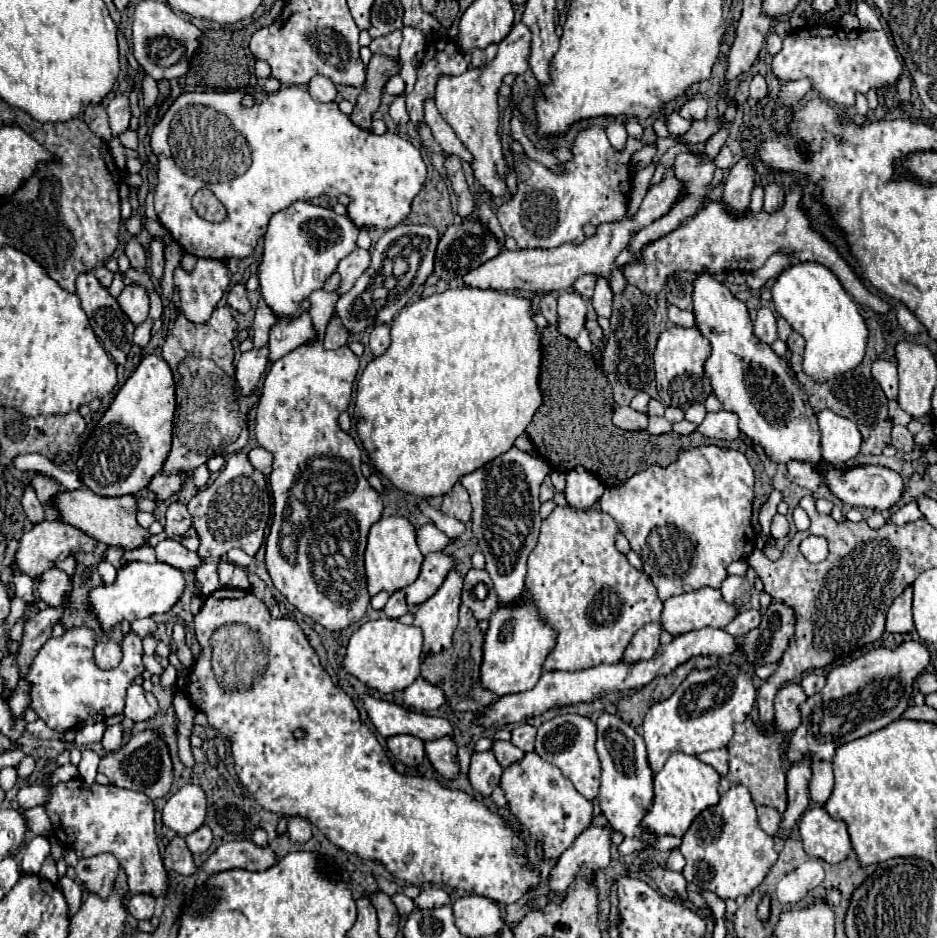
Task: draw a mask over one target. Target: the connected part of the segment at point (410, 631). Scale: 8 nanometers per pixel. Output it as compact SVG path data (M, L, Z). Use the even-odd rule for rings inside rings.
M376 619L360 625L346 647L344 667L350 675L380 693L406 689L420 675L422 631L416 625L402 625L396 619Z

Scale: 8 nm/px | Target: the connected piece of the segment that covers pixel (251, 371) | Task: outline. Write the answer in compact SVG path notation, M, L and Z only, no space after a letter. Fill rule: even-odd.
M266 347L242 353L240 361L236 363L236 383L244 397L248 397L256 391L266 365L268 365L268 349Z

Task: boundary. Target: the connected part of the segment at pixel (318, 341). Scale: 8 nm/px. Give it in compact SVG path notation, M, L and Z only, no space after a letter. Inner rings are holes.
M356 247L356 249L354 249L348 257L344 257L344 259L340 261L340 265L338 265L338 273L342 275L340 291L338 291L336 295L328 295L326 291L314 291L314 293L310 295L312 307L310 307L308 313L310 313L310 317L312 317L312 327L314 327L314 331L316 331L316 339L310 341L310 343L306 343L306 345L296 347L294 351L290 351L290 353L284 355L282 359L274 361L274 367L268 371L266 381L264 381L264 387L262 387L262 395L260 395L260 401L258 401L258 413L256 413L256 427L254 427L254 435L256 435L258 443L260 443L266 451L270 451L270 453L274 455L272 473L268 475L270 487L272 487L272 499L274 499L274 519L272 519L272 525L270 525L270 533L268 533L268 537L266 537L266 557L264 557L266 569L268 569L268 573L270 573L270 577L272 577L274 587L276 587L276 589L278 589L278 591L280 591L298 611L302 611L304 615L312 617L316 623L324 625L324 627L330 629L330 631L340 631L340 629L348 627L350 623L360 621L360 619L364 617L364 613L366 613L366 607L370 605L370 595L368 595L368 589L366 589L366 575L364 575L364 549L366 549L368 529L370 529L372 523L376 523L376 521L380 519L380 515L382 515L382 501L380 501L380 495L378 495L378 493L368 485L368 481L362 477L362 471L360 471L360 449L358 449L358 445L354 443L354 439L338 427L338 415L340 415L342 411L346 411L346 407L348 407L348 403L350 403L352 383L354 383L356 371L358 371L358 355L354 355L354 353L350 351L348 345L338 347L338 349L324 349L324 345L322 345L322 341L324 341L324 331L326 331L326 325L328 325L328 321L330 321L330 317L332 317L336 299L356 283L356 279L368 269L368 263L370 263L370 253L364 251L364 249L360 249L360 247ZM300 401L306 403L304 411L298 411L298 403L300 403Z

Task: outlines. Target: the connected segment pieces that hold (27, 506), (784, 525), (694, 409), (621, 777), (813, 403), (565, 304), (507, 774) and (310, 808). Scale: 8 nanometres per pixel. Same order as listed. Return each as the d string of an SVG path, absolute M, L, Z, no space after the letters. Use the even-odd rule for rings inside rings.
M32 487L24 489L24 497L22 497L22 507L26 517L36 525L44 521L44 509L40 507L40 501L36 499L36 491L32 491Z
M776 513L776 515L774 515L774 521L772 521L772 537L784 539L784 537L788 535L788 531L790 531L790 525L788 525L786 515Z
M696 403L696 405L688 407L684 413L686 413L686 415L684 415L684 419L688 419L688 421L692 421L692 423L696 423L696 425L698 425L698 423L704 419L706 409L704 409L704 405L702 405L702 403Z
M602 713L596 725L598 725L596 751L602 761L602 785L598 793L598 805L602 813L608 817L610 825L624 837L636 837L642 843L654 845L658 835L642 825L642 817L654 803L654 785L652 785L654 775L648 765L644 739L618 715Z
M866 317L866 325L868 325L870 335L868 335L868 347L866 347L866 357L864 357L864 361L862 361L856 369L844 373L842 379L830 379L830 381L826 381L826 383L816 383L816 381L812 381L812 379L808 379L808 375L802 371L802 355L804 355L804 339L802 339L802 335L794 331L794 333L788 337L786 343L788 343L788 349L790 349L790 353L792 353L792 357L790 357L790 367L792 367L794 375L796 375L796 381L804 387L804 391L806 391L806 395L808 395L810 407L812 407L816 413L820 413L820 411L824 411L824 409L832 409L832 411L836 411L838 415L844 415L846 419L852 419L852 421L860 427L860 433L862 433L862 437L864 437L864 443L862 443L860 453L862 453L862 455L880 455L882 449L884 449L884 445L890 443L892 421L890 421L890 417L888 417L886 395L884 395L884 391L880 389L880 385L874 381L874 377L872 377L872 373L870 373L870 367L872 367L872 363L878 359L878 353L884 351L884 337L882 337L882 331L880 331L880 325L878 325L876 319Z
M566 291L558 295L558 331L568 337L576 339L580 329L586 321L586 301L582 295L574 291Z
M526 753L520 763L506 767L500 787L508 799L510 813L530 831L532 839L542 843L542 861L560 857L592 823L592 801L584 799L558 767L552 767L536 753Z
M220 587L206 597L202 609L194 615L194 629L202 651L188 673L184 695L196 711L204 711L208 723L218 733L230 739L236 775L260 807L284 817L306 817L340 849L356 853L362 859L380 861L388 873L418 887L422 883L436 883L510 905L540 883L538 873L524 867L522 843L514 829L504 825L502 817L464 791L446 789L434 779L406 777L394 771L378 739L362 723L352 697L330 679L296 621L272 619L266 605L252 591ZM226 621L248 623L248 627L262 635L266 669L262 675L254 671L254 681L218 681L210 667L212 647L208 639ZM296 729L302 729L306 735L296 739Z

